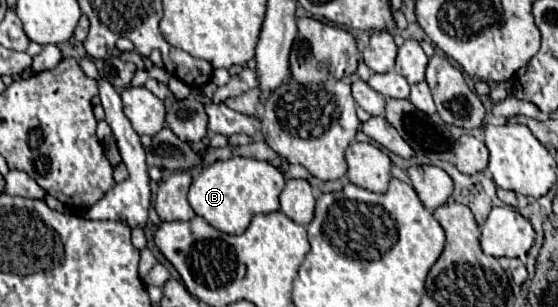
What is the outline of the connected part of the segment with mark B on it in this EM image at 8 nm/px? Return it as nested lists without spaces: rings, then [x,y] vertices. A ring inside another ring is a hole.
[[[233,157],[227,161],[215,161],[203,169],[189,189],[189,205],[215,229],[229,235],[241,235],[249,227],[253,215],[279,211],[279,193],[283,187],[285,177],[279,171],[273,171],[269,163]]]

